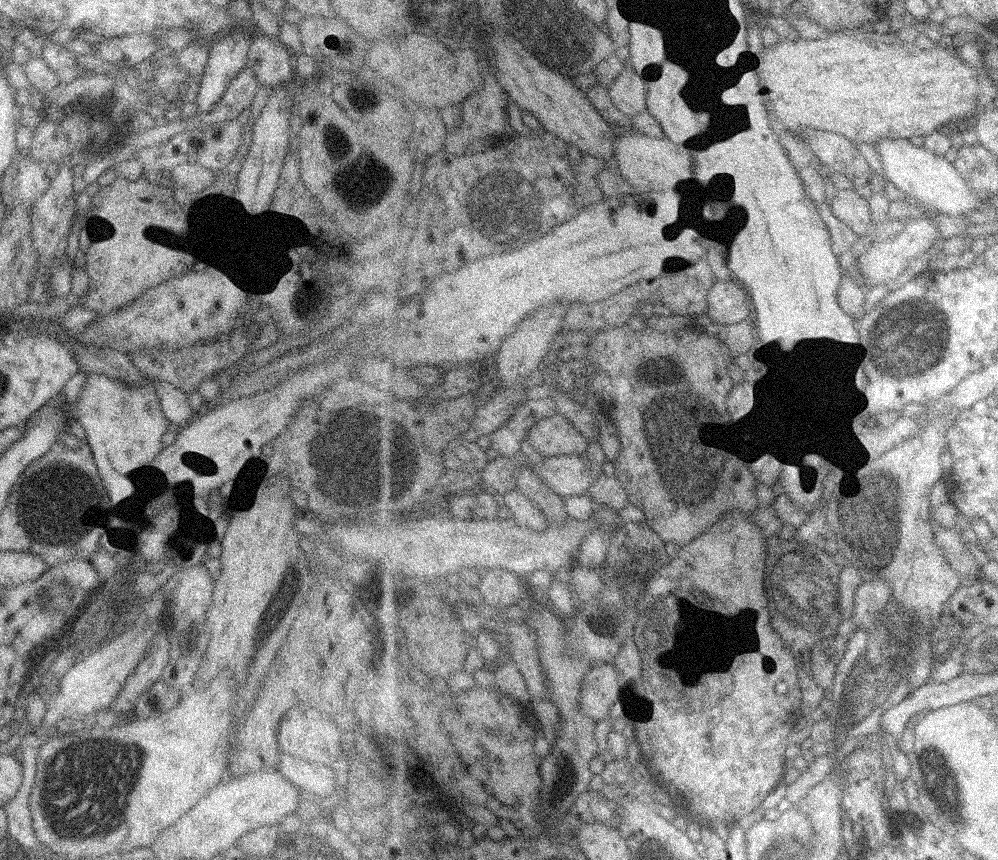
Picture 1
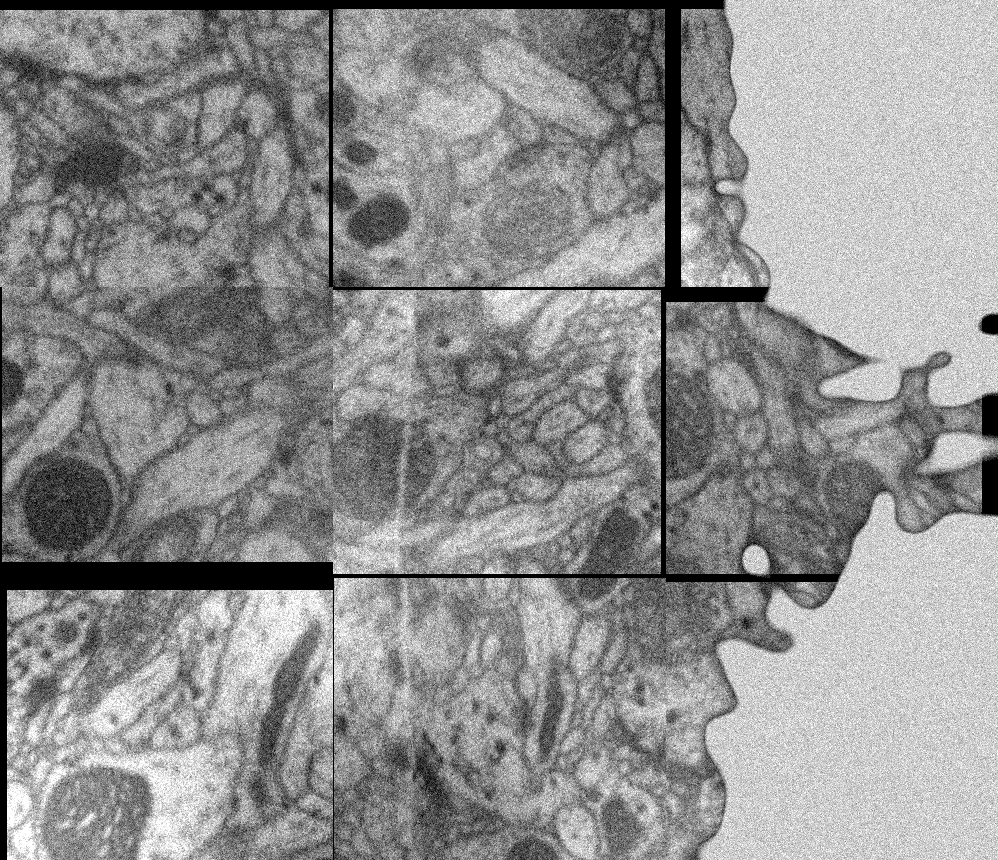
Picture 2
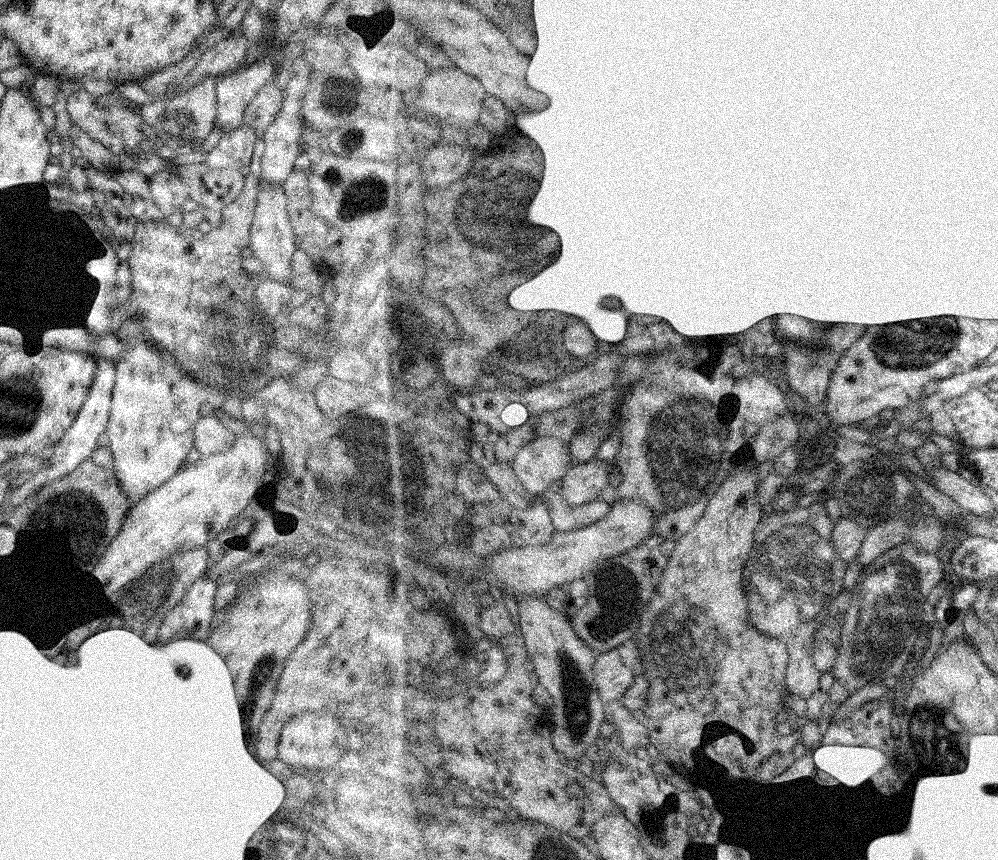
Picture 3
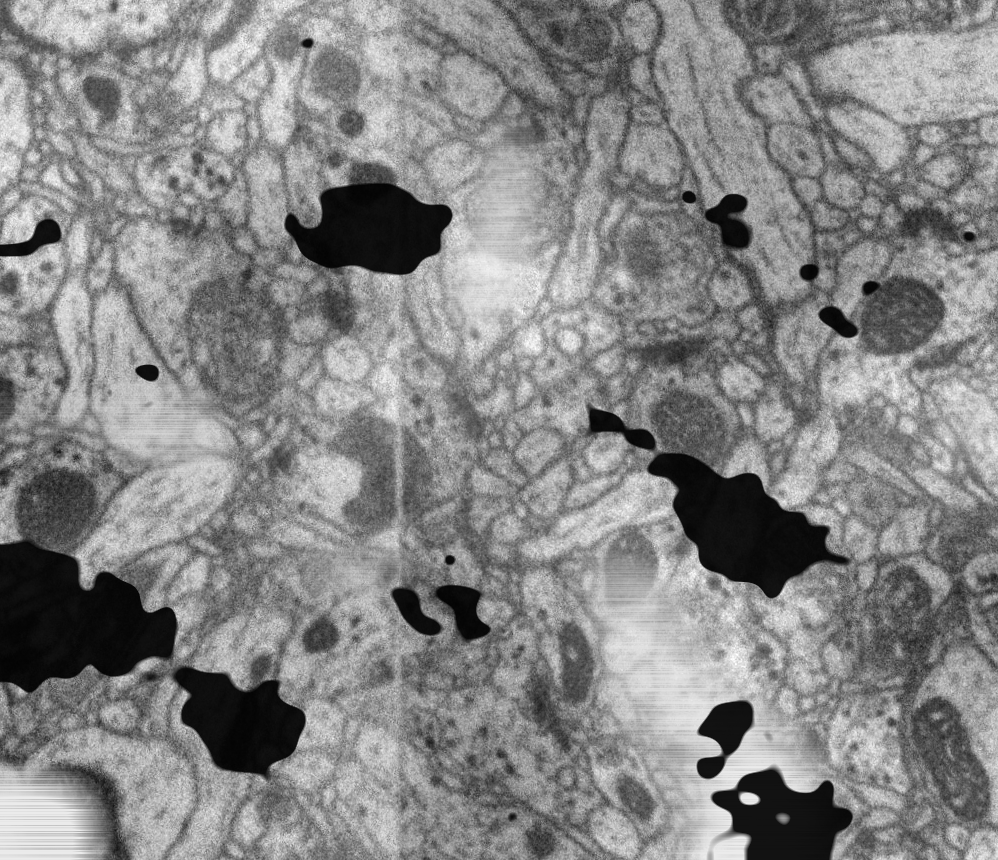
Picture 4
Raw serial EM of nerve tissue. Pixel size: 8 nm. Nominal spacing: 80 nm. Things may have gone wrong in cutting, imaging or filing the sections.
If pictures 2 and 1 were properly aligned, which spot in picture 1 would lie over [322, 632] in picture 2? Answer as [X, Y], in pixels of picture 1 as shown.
[297, 589]

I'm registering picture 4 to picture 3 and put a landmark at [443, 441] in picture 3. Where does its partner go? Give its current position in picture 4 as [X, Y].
[449, 440]

